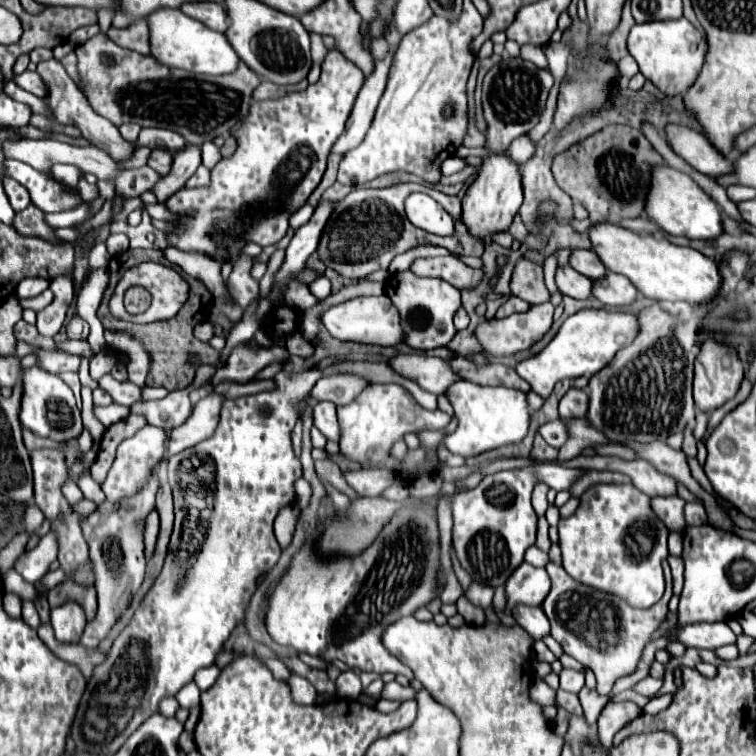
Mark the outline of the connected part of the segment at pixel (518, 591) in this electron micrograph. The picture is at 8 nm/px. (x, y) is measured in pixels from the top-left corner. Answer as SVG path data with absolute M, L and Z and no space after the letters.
M521 563L513 575L507 581L507 611L511 611L513 605L525 603L525 605L541 605L545 595L549 593L551 581L545 569L533 567L529 563Z

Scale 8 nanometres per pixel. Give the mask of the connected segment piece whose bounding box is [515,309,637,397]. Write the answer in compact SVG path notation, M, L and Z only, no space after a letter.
M583 309L583 311L579 311L579 313L571 315L571 317L567 317L567 319L561 323L557 335L549 341L549 345L547 345L541 353L537 353L537 355L533 355L533 357L529 357L529 359L517 363L515 371L517 371L519 377L523 377L523 379L531 385L531 389L533 389L535 393L539 393L541 397L549 397L551 391L553 391L553 387L555 387L555 383L559 383L561 379L567 379L567 377L569 377L569 379L577 379L577 377L583 377L583 375L585 375L585 377L591 377L591 375L599 373L599 371L613 359L613 355L615 355L621 347L627 347L629 343L633 343L635 337L637 337L637 317L635 317L635 315L627 315L627 313L607 313L607 311L603 311L603 309L599 309L599 311L595 311L595 309Z

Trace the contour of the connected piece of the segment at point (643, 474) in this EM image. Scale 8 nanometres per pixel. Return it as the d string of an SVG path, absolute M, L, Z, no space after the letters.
M579 455L575 459L571 459L569 463L563 463L569 467L593 467L593 469L609 469L609 471L619 471L631 477L633 485L649 495L649 497L657 497L657 495L675 495L675 479L671 475L665 475L661 471L655 469L655 465L651 465L645 459L635 459L635 461L623 461L619 457L601 457L601 455L593 455L593 457L585 457Z

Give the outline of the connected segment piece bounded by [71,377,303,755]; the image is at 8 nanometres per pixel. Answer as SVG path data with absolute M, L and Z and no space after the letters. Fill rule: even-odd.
M285 377L277 379L275 391L225 401L215 433L169 459L169 483L175 499L175 529L169 553L155 585L141 601L133 621L117 639L115 653L109 653L107 661L95 669L95 677L79 703L71 725L71 739L77 749L99 755L115 753L143 721L157 713L161 699L175 697L183 685L193 681L197 669L213 665L217 655L223 651L223 643L241 621L243 609L257 587L259 575L269 571L281 553L273 535L273 519L281 507L295 501L293 483L301 477L301 463L291 445L291 431L297 421L293 401L297 401L299 395L303 395L299 383ZM265 405L271 409L267 417L261 415L261 407ZM129 643L139 643L141 647L141 659L137 659L135 665L127 665L129 653L125 651Z

